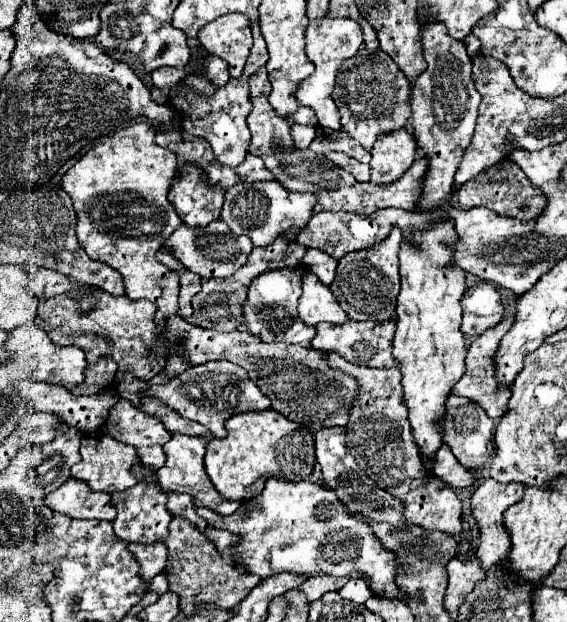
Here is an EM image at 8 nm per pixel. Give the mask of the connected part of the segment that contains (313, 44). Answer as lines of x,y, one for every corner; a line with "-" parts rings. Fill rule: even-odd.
323,17
323,19
315,19
315,21
309,23
305,37
307,37
305,51
307,51
307,57
311,59
311,63
315,65
315,73
299,83
299,87
295,91
295,99
303,107
309,107
309,109
315,111
319,127
339,131
341,129
339,111
337,111
335,101
331,97
333,87
335,87
335,77
337,77
339,67
343,65
345,57
353,57
359,51
361,43
363,43
363,31
361,31
359,23
355,23
353,19
329,19
329,17

